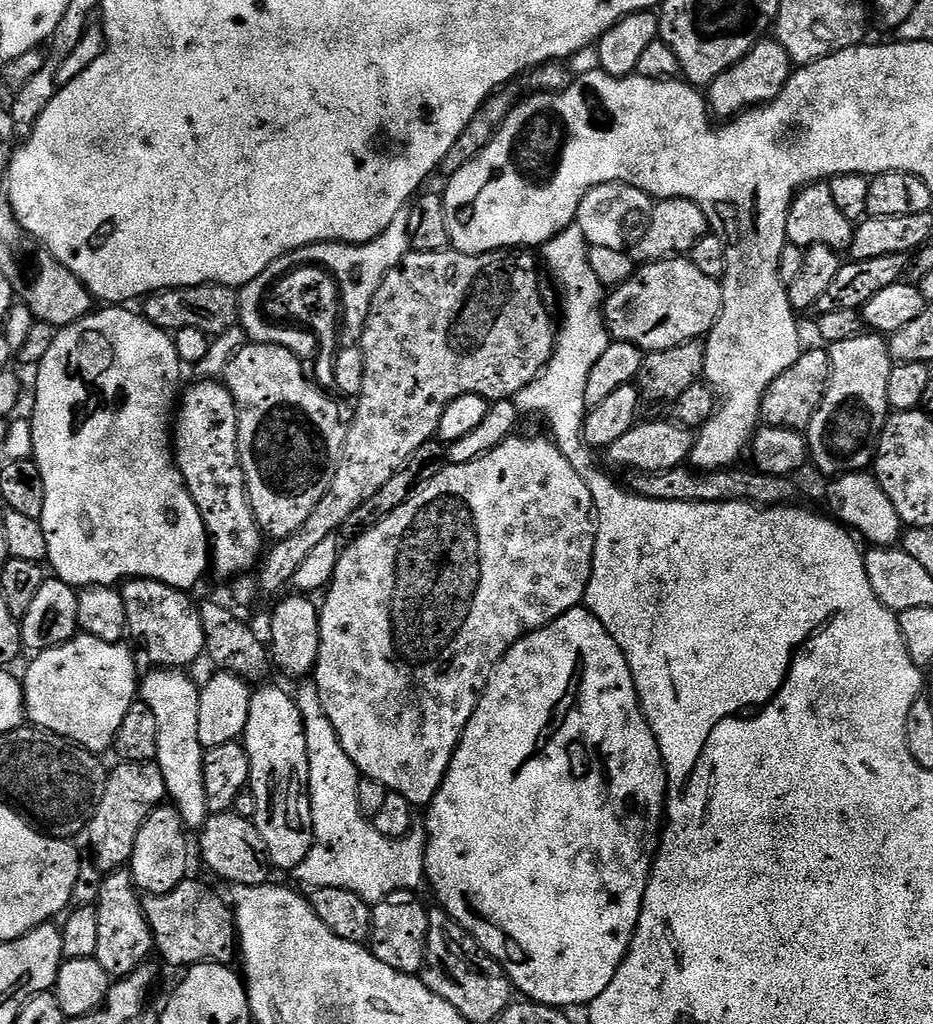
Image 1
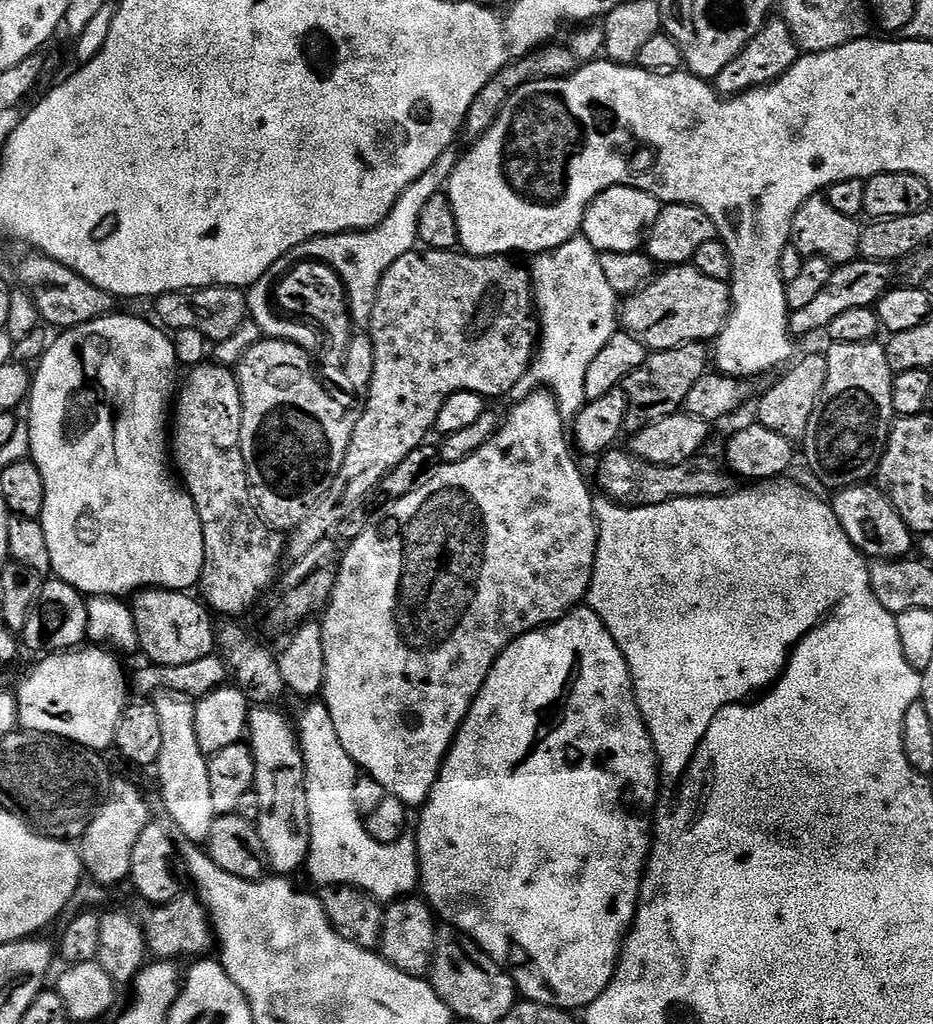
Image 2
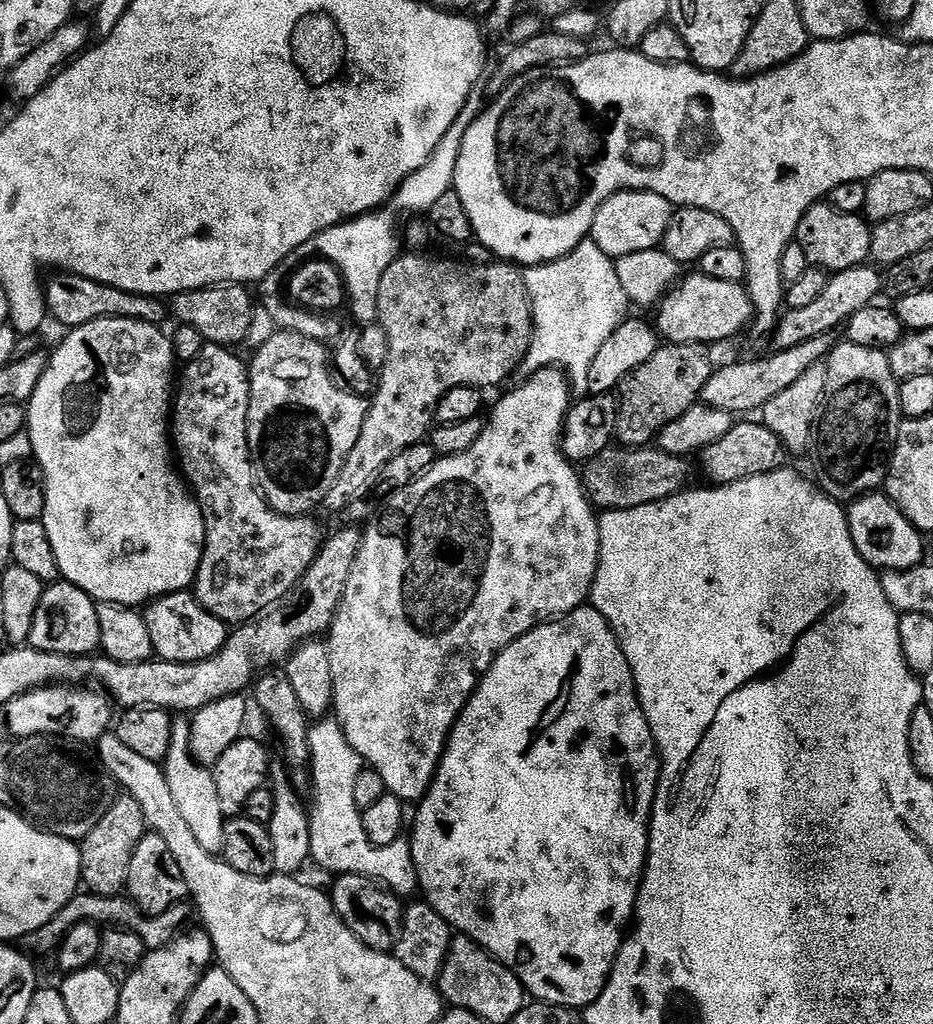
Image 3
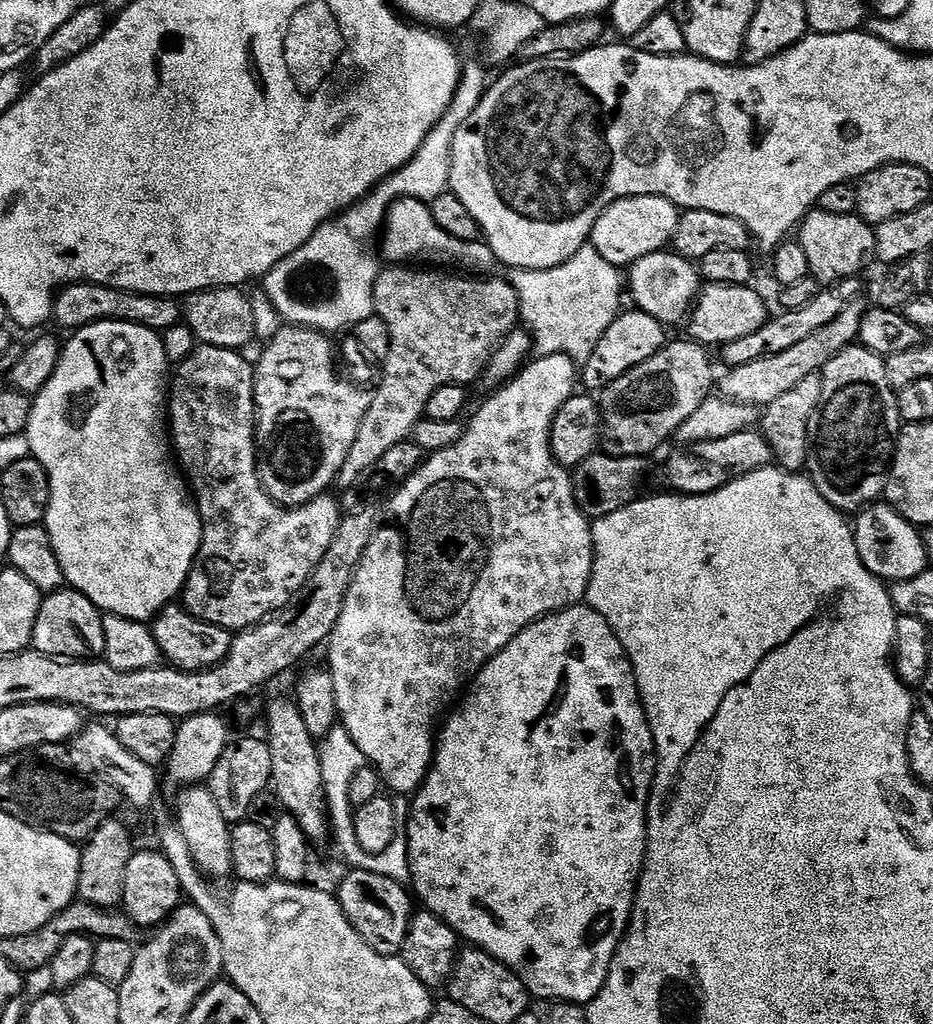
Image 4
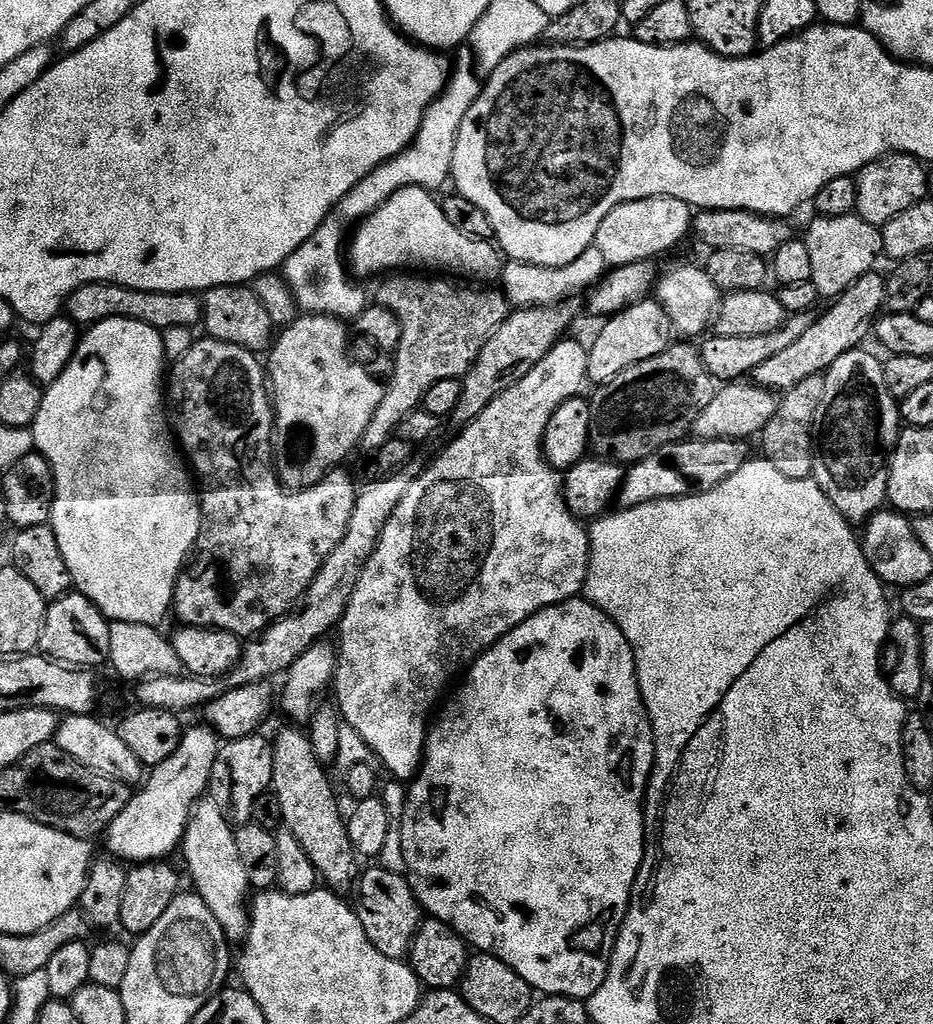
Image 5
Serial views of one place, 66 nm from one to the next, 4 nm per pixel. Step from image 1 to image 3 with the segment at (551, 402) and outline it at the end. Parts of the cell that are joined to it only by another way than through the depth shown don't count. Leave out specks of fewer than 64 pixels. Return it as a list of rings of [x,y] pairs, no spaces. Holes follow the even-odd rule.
[[[591,238],[570,254],[549,264],[533,264],[523,269],[524,285],[532,302],[532,341],[524,361],[516,368],[516,384],[525,384],[543,368],[559,368],[568,377],[571,391],[588,392],[590,362],[614,330],[629,315],[626,290],[618,282],[613,257],[607,256]]]

